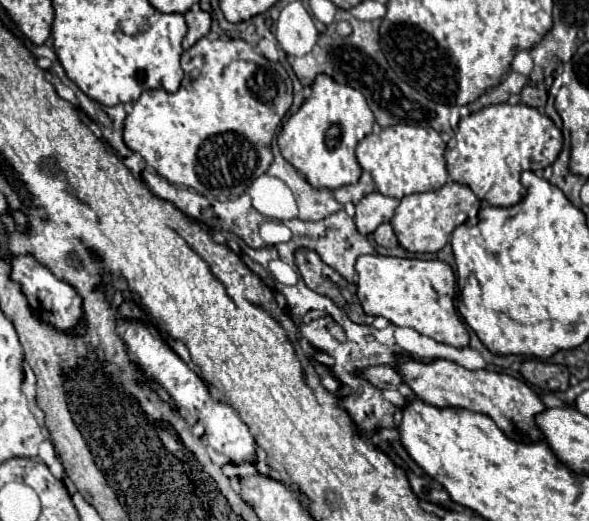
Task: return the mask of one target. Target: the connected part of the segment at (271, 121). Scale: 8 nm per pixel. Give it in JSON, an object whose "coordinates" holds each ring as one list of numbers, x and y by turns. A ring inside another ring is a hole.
{"coordinates":[[201,38,195,46,191,46,191,50,185,50,181,56,181,64,183,64,183,72,185,78,179,86,179,90,175,94,167,94,165,90,147,90,141,94,141,98,133,104,131,114,125,120,125,130,123,130,123,140,125,146,137,154,141,154,147,162,149,168,153,168,159,176,163,176,167,182,171,184,179,184,185,188,193,188,197,194,205,196,205,198,213,198,219,200,221,196,231,198,231,196,241,196,255,178,259,178,261,174,267,172,267,168,273,162,273,152,271,152,271,140,275,136,277,126,283,122,283,118,287,116,291,104,293,104,293,86,289,82,283,80,281,72,279,72,279,64,269,62,267,58,263,58,261,54,255,52,253,46,249,46,243,40,209,40,209,38]]}

